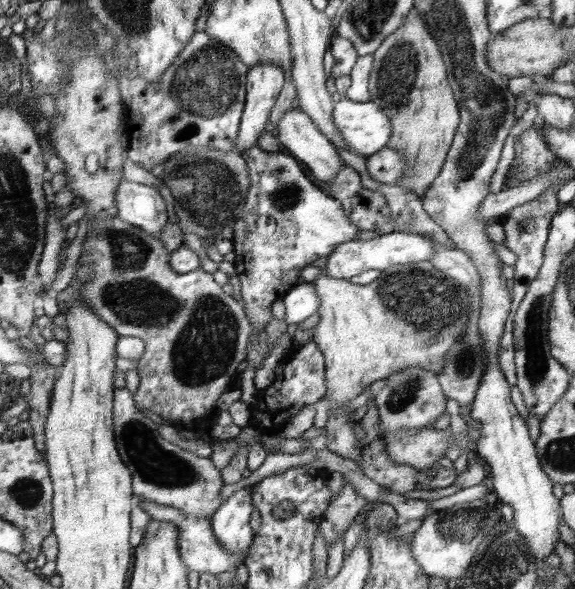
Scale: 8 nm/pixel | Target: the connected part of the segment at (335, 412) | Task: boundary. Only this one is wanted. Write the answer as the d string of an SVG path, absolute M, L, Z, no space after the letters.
M422 261L412 269L404 268L400 272L391 272L386 278L382 275L373 283L358 285L344 279L334 279L328 275L325 268L320 269L320 275L311 282L318 292L321 306L318 307L320 320L314 327L312 341L318 344L318 348L326 355L326 384L328 393L326 400L329 403L328 420L325 432L327 433L327 450L338 454L341 458L354 460L361 468L362 446L358 446L352 426L360 420L351 420L354 409L350 409L348 402L359 394L365 392L366 386L370 386L376 380L386 379L396 371L410 368L414 365L422 365L426 371L432 371L438 376L446 353L454 343L458 343L460 335L464 333L470 317L470 292L454 278L446 276L436 269L430 261Z

